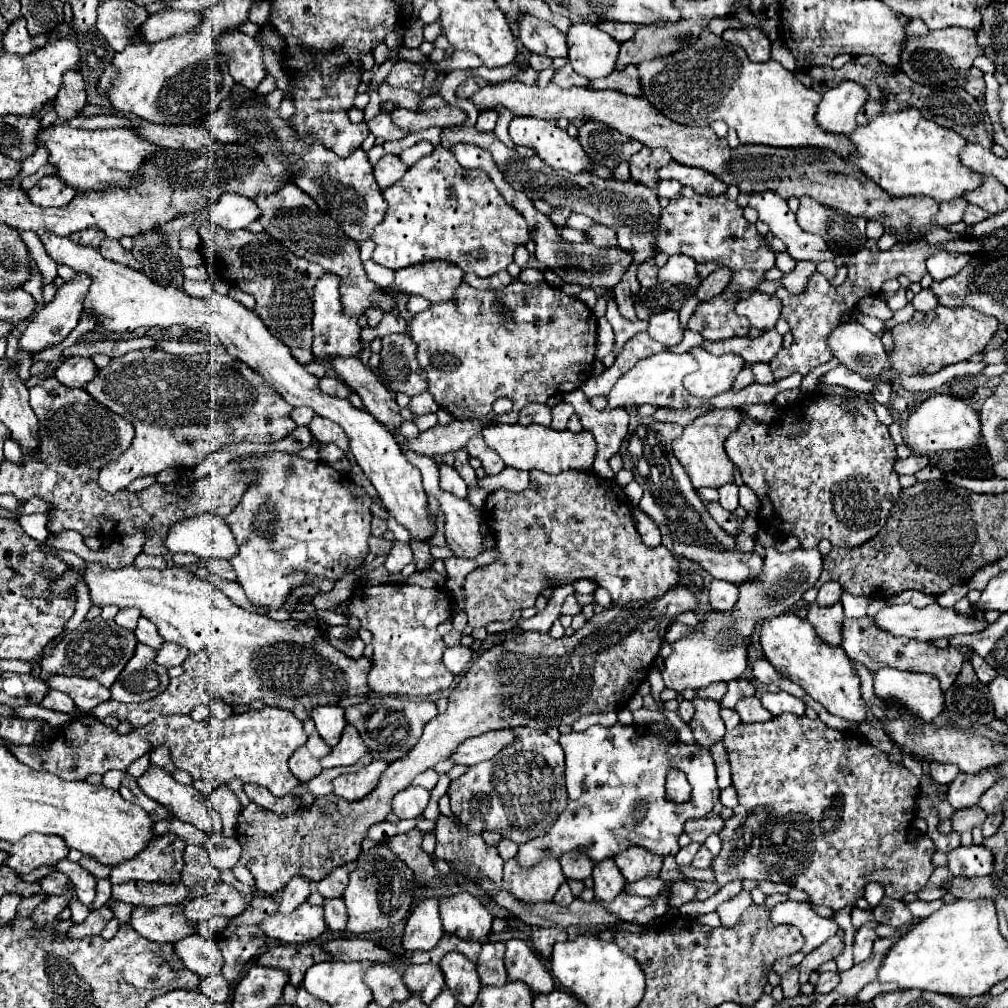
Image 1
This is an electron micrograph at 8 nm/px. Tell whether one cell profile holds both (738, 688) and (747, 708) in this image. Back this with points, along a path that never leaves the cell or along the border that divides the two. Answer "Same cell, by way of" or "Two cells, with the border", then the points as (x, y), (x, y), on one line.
Two cells, with the border (734, 709), (735, 705), (737, 705), (737, 703), (741, 699), (757, 695)

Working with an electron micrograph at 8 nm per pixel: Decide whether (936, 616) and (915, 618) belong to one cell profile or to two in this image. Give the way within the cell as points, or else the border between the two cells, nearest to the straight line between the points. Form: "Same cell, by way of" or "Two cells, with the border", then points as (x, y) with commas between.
Same cell, by way of (926, 618)

